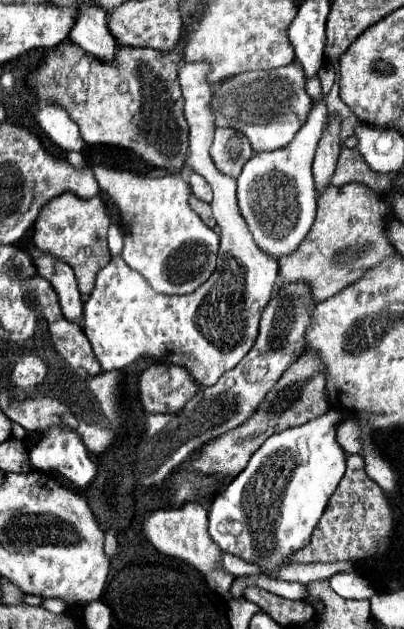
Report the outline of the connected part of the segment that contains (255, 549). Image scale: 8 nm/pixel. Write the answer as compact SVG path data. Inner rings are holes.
M328 411L300 427L292 427L276 433L274 437L268 437L266 443L252 455L248 467L212 499L208 509L208 533L212 541L222 551L268 569L284 565L290 553L302 549L302 545L310 541L314 525L322 517L328 499L332 497L346 471L346 453L336 443L336 427L342 421L342 413Z

